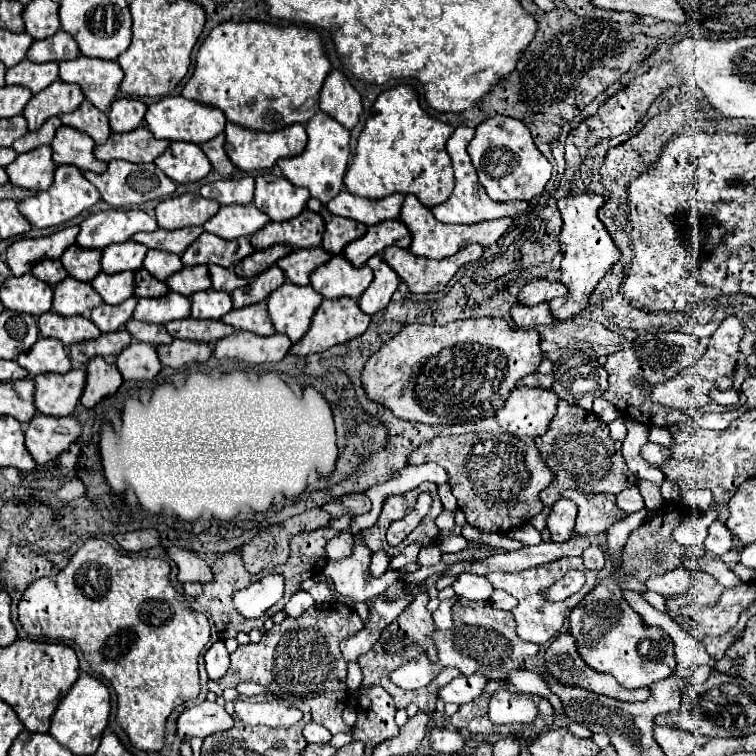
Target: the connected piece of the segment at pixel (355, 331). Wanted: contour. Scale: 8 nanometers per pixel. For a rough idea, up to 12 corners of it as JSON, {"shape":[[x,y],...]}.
{"shape":[[324,299],[290,355],[306,357],[360,337],[370,323],[358,303]]}

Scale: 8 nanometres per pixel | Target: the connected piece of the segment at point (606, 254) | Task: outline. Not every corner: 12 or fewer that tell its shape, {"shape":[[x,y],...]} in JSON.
{"shape":[[604,197],[558,199],[562,283],[550,301],[556,321],[572,319],[620,259],[598,219]]}

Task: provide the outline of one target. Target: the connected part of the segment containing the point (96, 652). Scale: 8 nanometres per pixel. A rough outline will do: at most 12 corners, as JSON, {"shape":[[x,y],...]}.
{"shape":[[92,537],[18,603],[76,643],[142,751],[198,697],[208,617]]}

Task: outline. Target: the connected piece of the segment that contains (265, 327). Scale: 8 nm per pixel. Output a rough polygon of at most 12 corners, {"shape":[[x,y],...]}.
{"shape":[[266,303],[232,309],[222,317],[234,329],[272,335]]}

